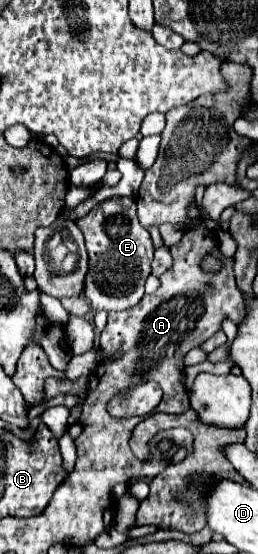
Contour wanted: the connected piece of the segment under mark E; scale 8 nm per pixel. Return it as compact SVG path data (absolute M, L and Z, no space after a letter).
M110 197L96 205L86 217L78 221L84 233L86 249L90 255L90 269L86 275L84 295L92 309L100 311L124 311L134 307L144 295L144 283L150 275L152 263L152 239L150 233L138 223L136 201L132 197Z

